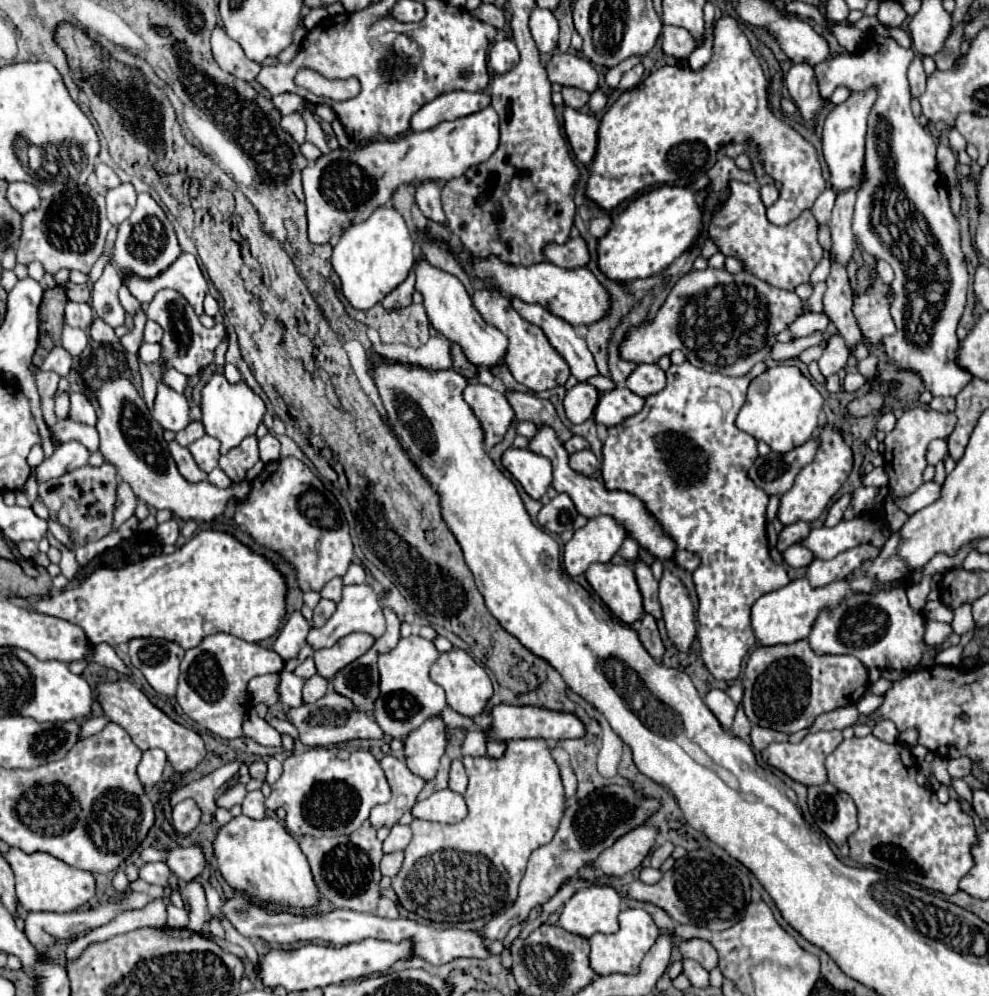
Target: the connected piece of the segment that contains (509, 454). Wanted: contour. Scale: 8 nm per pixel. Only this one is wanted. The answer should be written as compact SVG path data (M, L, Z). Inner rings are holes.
M509 447L501 463L533 499L541 499L551 485L551 461L529 449Z

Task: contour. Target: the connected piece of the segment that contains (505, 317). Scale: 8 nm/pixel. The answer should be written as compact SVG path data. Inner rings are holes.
M475 289L473 305L489 325L495 325L509 339L509 347L503 361L521 385L529 387L531 391L545 391L563 385L567 381L567 377L571 375L567 361L555 351L555 347L551 347L541 327L527 323L517 311L511 311L511 303L507 303L507 295L503 295L501 291Z

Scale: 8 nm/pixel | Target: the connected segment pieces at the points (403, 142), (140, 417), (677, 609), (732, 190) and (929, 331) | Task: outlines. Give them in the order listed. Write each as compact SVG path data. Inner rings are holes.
M485 107L483 111L477 111L473 115L455 119L455 121L443 121L437 127L423 131L423 133L409 133L407 137L401 137L397 141L373 141L363 147L359 147L355 153L349 153L347 149L335 149L329 155L321 155L313 165L303 169L303 189L305 189L306 217L309 221L309 241L323 245L323 243L335 243L347 227L361 223L363 215L365 219L381 205L389 201L393 191L401 183L421 183L425 179L437 179L447 181L453 177L463 175L469 167L483 163L491 157L491 153L499 145L499 117L491 107Z
M127 379L107 381L97 391L99 401L99 421L97 431L101 437L99 451L103 457L117 467L117 473L123 481L131 485L135 495L145 501L153 509L169 509L175 517L181 519L197 519L197 521L213 521L223 515L229 501L241 503L249 499L251 481L243 479L239 483L231 483L227 489L219 489L209 481L189 483L179 471L167 449L167 441L163 439L161 425L149 413L143 397Z
M665 569L663 579L659 581L659 601L669 641L679 651L687 653L697 637L695 607L681 579L675 577L669 569Z
M731 181L727 185L727 201L711 215L709 239L719 247L725 257L735 257L745 265L747 273L767 281L773 287L793 291L801 283L809 283L809 275L823 257L823 249L817 241L817 221L813 213L801 211L801 215L785 227L769 223L765 207L759 199L759 187L753 183Z
M869 35L871 39L867 39L867 45L857 51L857 53L845 53L845 55L837 55L837 61L823 61L815 67L815 77L819 81L819 89L821 89L821 95L823 97L831 97L833 91L839 87L839 85L847 85L849 91L865 91L867 87L875 87L877 89L877 101L875 101L872 107L872 114L869 114L868 118L868 129L866 134L866 150L865 150L865 183L859 187L859 193L857 193L857 203L855 203L855 215L853 215L853 233L857 237L857 243L869 253L873 255L875 259L883 259L887 261L893 271L895 271L895 279L893 283L889 285L889 295L893 295L893 301L891 301L891 317L897 325L897 333L895 335L889 335L887 339L883 339L883 347L885 347L885 355L889 359L889 363L897 369L897 371L913 371L917 373L921 379L923 379L923 385L925 389L935 395L935 397L957 397L957 393L973 379L965 369L961 369L957 363L955 363L955 357L957 357L957 347L959 347L959 339L955 335L955 329L959 325L959 319L963 315L963 309L965 309L965 301L967 301L967 285L969 285L969 273L967 273L967 267L965 267L965 259L963 259L963 253L961 253L961 245L959 245L959 221L953 217L951 209L949 209L949 193L947 193L947 187L943 187L943 181L941 181L941 175L937 173L937 161L935 161L935 147L937 143L933 141L931 133L913 117L911 113L911 91L909 91L909 81L907 81L907 67L911 65L915 53L913 49L903 49L893 37L883 37L883 35ZM881 143L887 143L887 151L881 149Z

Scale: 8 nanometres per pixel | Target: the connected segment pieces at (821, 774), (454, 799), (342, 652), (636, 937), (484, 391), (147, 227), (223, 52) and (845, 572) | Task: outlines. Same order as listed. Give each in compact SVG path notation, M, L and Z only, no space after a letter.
M819 731L809 733L801 743L771 743L767 749L763 749L761 757L767 765L783 771L793 781L811 787L811 785L823 785L827 781L825 773L825 757L835 751L835 747L843 741L841 731Z
M441 789L441 791L435 791L431 797L415 803L411 813L417 819L439 821L439 823L457 823L467 817L467 803L465 803L463 795L459 795L451 789Z
M351 633L343 639L339 639L333 647L315 651L313 659L315 659L317 673L327 681L335 679L335 675L343 667L347 667L347 663L353 663L355 659L365 655L373 643L375 643L375 639L367 633Z
M625 909L619 913L619 931L613 935L595 933L589 937L591 943L591 969L597 975L611 975L611 973L625 973L635 975L639 971L639 963L645 957L645 953L651 949L659 935L659 927L651 919L651 915L645 909Z
M469 383L463 391L463 399L479 419L485 433L485 449L499 443L513 421L513 409L501 391L483 383Z
M139 193L137 205L129 219L117 227L117 239L113 245L113 263L123 277L139 275L139 279L155 279L181 255L173 225L165 217L163 209L149 193Z
M219 25L215 27L215 31L211 35L211 47L213 47L215 61L223 71L227 71L239 79L245 79L245 81L253 81L259 75L261 65L247 59L243 49L239 47L239 43L235 43Z
M859 545L853 549L847 549L839 553L837 557L825 561L825 559L813 559L807 567L807 579L811 587L825 587L835 581L847 579L855 569L859 569L865 561L871 561L879 555L881 547L875 545Z

